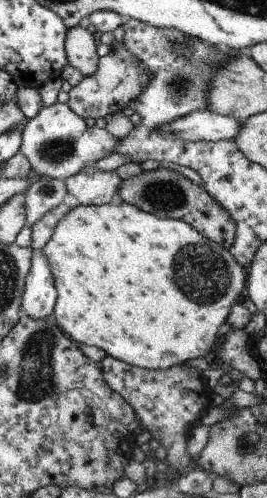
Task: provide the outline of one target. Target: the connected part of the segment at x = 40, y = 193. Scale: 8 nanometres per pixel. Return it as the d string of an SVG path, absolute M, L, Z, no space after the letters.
M32 178L25 195L28 227L69 199L67 183L56 178Z

